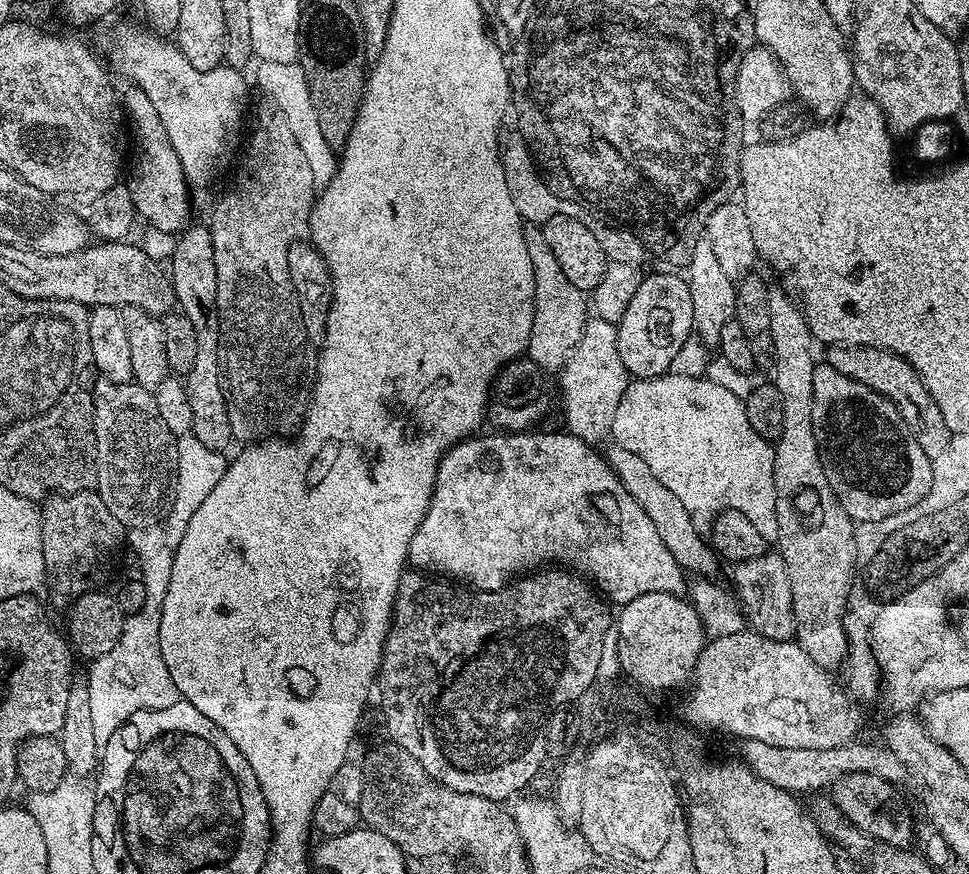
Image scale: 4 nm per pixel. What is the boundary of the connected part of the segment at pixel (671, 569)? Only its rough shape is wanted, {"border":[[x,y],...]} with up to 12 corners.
{"border":[[567,430],[449,448],[408,564],[496,592],[547,560],[613,605],[685,569]]}

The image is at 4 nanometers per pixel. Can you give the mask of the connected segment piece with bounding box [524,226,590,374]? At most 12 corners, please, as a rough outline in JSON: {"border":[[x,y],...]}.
{"border":[[525,227],[534,266],[526,356],[564,367],[590,318],[586,293],[562,272],[543,227]]}

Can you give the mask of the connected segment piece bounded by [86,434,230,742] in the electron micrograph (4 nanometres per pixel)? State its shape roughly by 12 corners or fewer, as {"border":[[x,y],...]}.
{"border":[[176,441],[167,516],[127,533],[146,606],[86,673],[97,742],[181,699],[160,611],[178,542],[218,486],[224,452]]}

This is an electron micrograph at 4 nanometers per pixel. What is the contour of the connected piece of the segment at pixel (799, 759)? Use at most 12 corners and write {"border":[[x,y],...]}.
{"border":[[745,740],[758,779],[793,794],[869,772],[893,782],[904,764],[883,743],[790,750]]}

